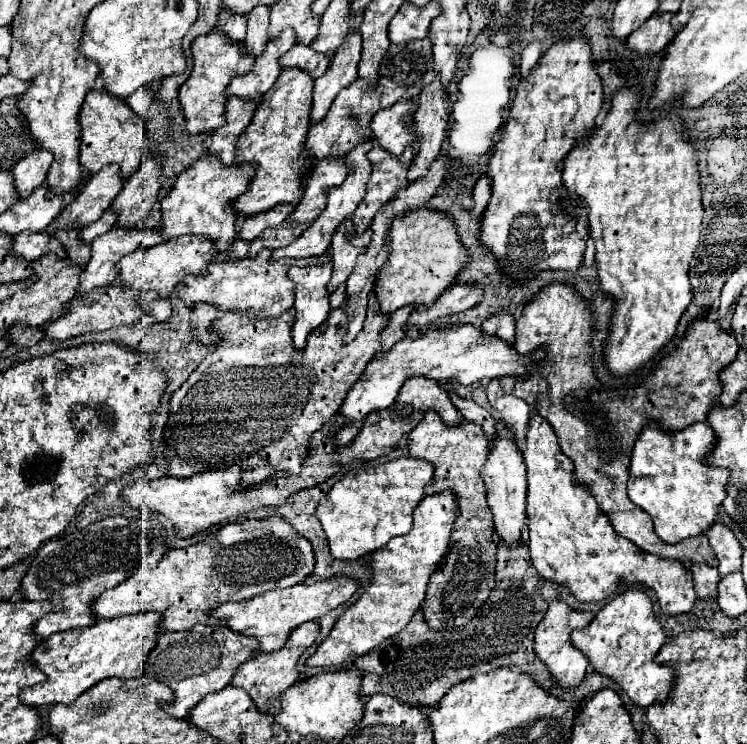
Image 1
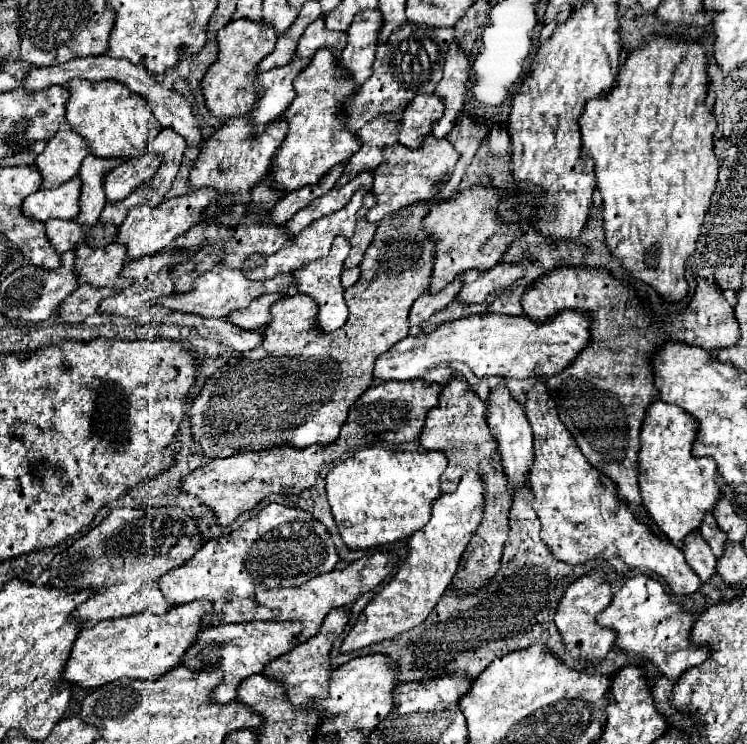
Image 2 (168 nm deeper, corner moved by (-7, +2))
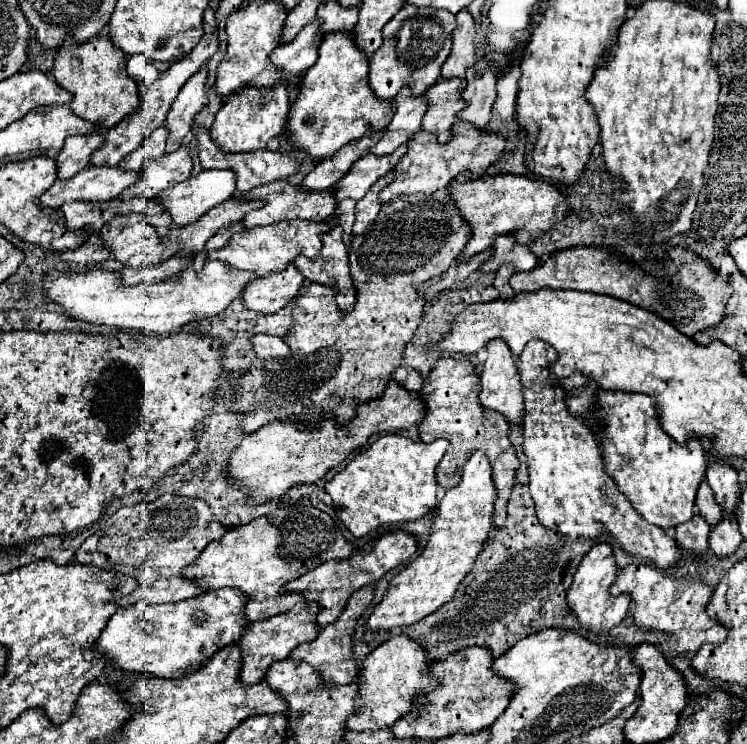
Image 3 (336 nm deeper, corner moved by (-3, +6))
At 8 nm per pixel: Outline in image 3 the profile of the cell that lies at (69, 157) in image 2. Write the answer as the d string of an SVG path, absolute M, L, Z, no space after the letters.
M82 134L82 136L68 136L62 150L54 156L56 160L56 174L58 178L66 180L78 174L82 168L90 164L90 154L102 146L102 134Z

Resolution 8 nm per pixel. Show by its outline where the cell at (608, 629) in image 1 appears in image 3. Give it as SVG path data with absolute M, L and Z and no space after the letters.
M628 564L612 584L610 592L614 596L628 594L632 598L632 618L638 628L650 628L662 632L666 636L674 636L676 648L674 654L686 656L688 660L692 654L700 650L702 644L720 644L726 638L726 630L718 626L712 618L706 616L704 608L712 596L712 588L702 584L700 580L672 580L664 572L646 566L646 564Z

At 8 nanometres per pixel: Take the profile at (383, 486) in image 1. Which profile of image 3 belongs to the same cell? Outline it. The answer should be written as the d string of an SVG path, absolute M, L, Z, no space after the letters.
M396 434L380 436L368 450L356 454L332 480L326 480L324 488L332 498L338 518L356 538L362 538L382 524L398 524L426 516L436 506L438 482L434 470L446 446L446 440L424 444Z

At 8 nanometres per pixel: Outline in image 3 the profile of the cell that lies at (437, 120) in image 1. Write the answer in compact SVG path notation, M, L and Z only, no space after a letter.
M462 10L456 14L456 28L452 32L452 52L446 58L442 66L442 78L460 78L464 86L466 70L476 64L476 52L474 52L474 34L476 26L472 16Z

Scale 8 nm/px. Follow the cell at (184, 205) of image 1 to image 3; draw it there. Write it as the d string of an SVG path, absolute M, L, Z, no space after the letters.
M278 84L270 88L248 86L234 92L228 98L228 102L220 108L210 128L210 136L224 152L266 150L268 142L284 132L288 110L290 110L290 98L286 92L286 84Z

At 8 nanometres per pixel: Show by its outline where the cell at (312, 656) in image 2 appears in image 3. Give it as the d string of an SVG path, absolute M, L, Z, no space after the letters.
M366 586L366 588L360 588L356 590L348 604L344 606L340 618L332 624L328 624L326 628L320 630L320 634L312 640L312 642L306 642L302 646L296 646L292 652L290 652L290 660L300 660L300 662L306 662L310 664L314 670L320 672L322 680L330 686L346 686L346 684L352 684L356 680L356 674L358 674L358 662L352 660L352 634L354 634L354 624L356 620L364 614L366 606L370 604L372 600L372 586Z

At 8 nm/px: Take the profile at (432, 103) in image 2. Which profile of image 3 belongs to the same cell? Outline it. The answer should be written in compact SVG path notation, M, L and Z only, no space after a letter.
M452 78L452 80L440 80L436 82L434 86L428 88L428 92L424 94L426 96L426 114L422 118L422 130L426 132L432 132L436 134L438 142L446 142L450 138L450 126L454 124L454 112L462 110L464 108L464 102L460 98L460 94L456 92L460 88L460 80L458 78Z

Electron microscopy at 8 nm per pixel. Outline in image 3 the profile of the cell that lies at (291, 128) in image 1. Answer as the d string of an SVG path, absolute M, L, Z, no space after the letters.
M326 34L318 46L318 60L302 78L298 96L288 116L288 142L322 162L344 144L380 132L390 122L390 102L378 102L368 86L368 58L362 58L350 42L350 34Z

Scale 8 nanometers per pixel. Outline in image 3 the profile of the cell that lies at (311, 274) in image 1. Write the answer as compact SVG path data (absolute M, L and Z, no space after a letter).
M334 226L322 238L322 244L318 258L296 258L294 264L306 280L336 288L336 306L342 314L348 314L354 308L356 290L352 286L348 252L342 242L342 228Z

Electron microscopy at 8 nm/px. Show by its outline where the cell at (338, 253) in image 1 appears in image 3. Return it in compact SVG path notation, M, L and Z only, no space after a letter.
M388 174L386 178L380 178L380 180L368 190L366 198L360 198L360 200L358 200L358 204L356 204L356 222L354 222L354 228L352 228L352 234L354 234L354 236L362 234L362 232L374 222L374 218L378 216L378 212L380 212L380 208L382 208L382 206L378 206L378 192L386 186L388 180L390 180L390 174Z

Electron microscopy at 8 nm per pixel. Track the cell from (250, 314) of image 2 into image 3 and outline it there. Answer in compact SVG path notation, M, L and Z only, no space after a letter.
M294 264L278 274L256 278L248 282L242 292L244 306L258 314L274 314L284 308L294 298L294 294L300 294L302 282L304 278Z

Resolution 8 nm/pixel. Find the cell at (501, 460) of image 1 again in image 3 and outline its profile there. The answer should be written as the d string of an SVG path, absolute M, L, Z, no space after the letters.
M490 342L486 346L488 360L480 376L480 404L504 414L510 426L522 426L524 398L520 390L520 378L516 370L516 358L510 354L504 342Z

